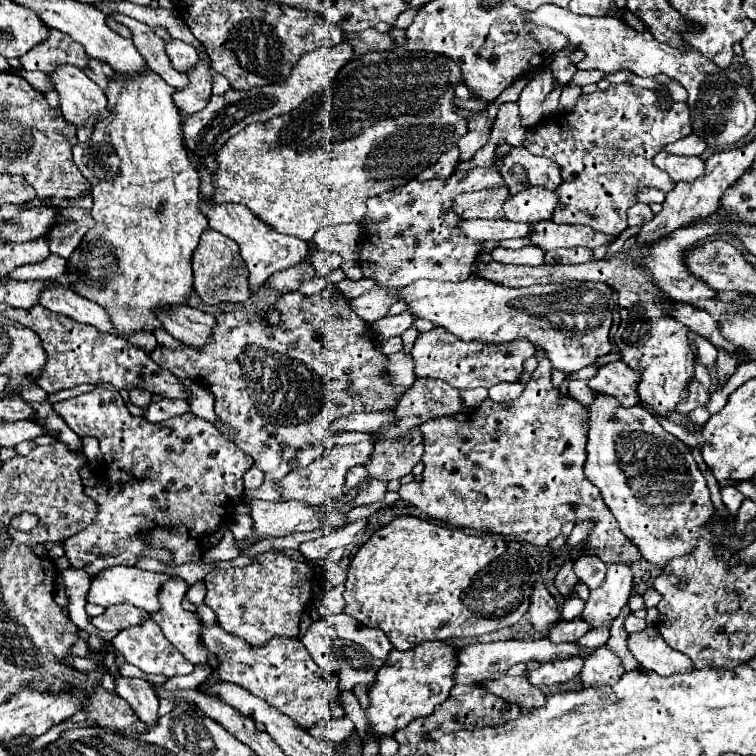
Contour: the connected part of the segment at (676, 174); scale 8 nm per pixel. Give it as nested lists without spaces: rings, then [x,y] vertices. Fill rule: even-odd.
[[[659,152],[655,166],[665,170],[675,182],[693,182],[705,172],[705,162],[699,156],[675,156],[669,152]]]

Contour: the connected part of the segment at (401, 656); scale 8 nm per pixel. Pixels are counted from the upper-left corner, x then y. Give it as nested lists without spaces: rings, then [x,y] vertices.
[[[423,642],[407,652],[391,650],[389,660],[377,672],[377,682],[369,688],[371,704],[365,714],[373,732],[393,736],[395,730],[407,726],[413,718],[429,716],[435,706],[443,704],[455,686],[453,674],[459,664],[457,650],[459,648],[451,642]]]

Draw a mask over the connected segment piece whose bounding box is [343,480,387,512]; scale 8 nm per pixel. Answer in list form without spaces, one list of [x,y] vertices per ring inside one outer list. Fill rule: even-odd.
[[[371,480],[371,482],[367,484],[367,488],[359,492],[357,500],[355,500],[353,504],[349,504],[347,508],[343,508],[343,512],[345,512],[345,510],[351,510],[353,506],[359,506],[359,504],[371,504],[371,502],[379,502],[379,500],[383,500],[383,496],[385,496],[385,488],[387,488],[385,482]]]

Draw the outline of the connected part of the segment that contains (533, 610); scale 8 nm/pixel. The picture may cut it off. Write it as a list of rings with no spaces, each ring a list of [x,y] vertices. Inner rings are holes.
[[[535,582],[535,592],[531,592],[531,606],[529,606],[531,624],[537,632],[545,632],[553,628],[557,622],[557,602],[549,594],[543,582]]]

